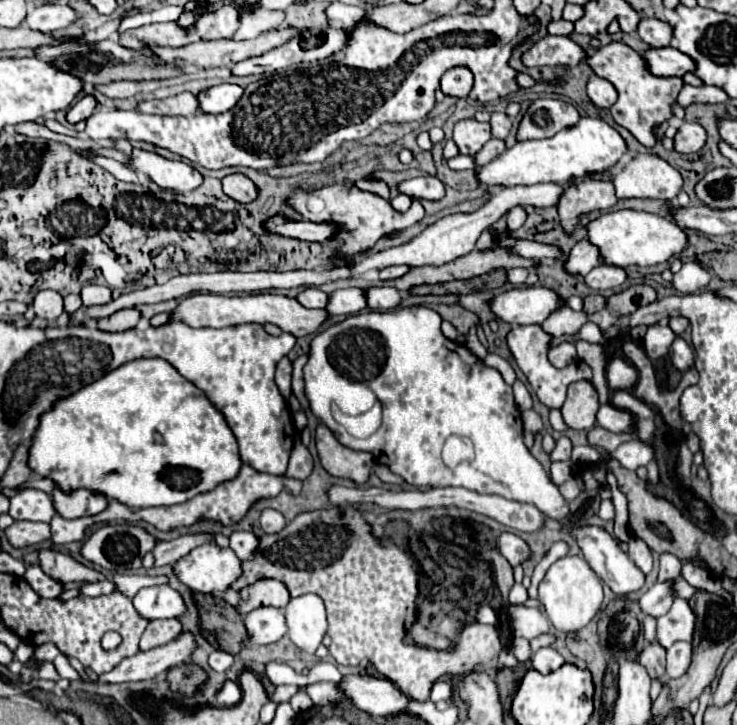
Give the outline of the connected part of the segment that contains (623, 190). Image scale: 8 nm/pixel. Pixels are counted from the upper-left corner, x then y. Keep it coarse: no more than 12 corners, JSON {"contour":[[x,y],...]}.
{"contour":[[638,154],[614,176],[618,198],[674,200],[680,172]]}

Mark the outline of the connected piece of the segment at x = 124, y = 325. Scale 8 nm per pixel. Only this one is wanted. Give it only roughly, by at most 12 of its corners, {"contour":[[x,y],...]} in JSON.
{"contour":[[136,308],[118,310],[98,320],[98,330],[124,332],[138,324]]}

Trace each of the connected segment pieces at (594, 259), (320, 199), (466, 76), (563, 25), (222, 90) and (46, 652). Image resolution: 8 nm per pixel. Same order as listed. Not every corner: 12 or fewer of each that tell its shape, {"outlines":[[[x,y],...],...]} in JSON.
{"outlines":[[[578,242],[564,258],[568,274],[586,276],[600,266],[598,250]],[[352,182],[296,188],[286,200],[304,220],[338,222],[340,256],[354,258],[388,232],[424,218],[400,214]],[[466,66],[450,68],[440,82],[446,96],[466,98],[472,72]],[[568,20],[550,22],[550,34],[572,34],[574,24]],[[218,84],[200,92],[202,112],[232,110],[244,88]],[[46,642],[34,654],[38,660],[54,660],[60,654],[54,642]]]}

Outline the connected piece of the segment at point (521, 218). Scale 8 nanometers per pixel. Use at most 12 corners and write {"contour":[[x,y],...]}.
{"contour":[[516,206],[508,212],[508,230],[526,222],[526,210]]}

